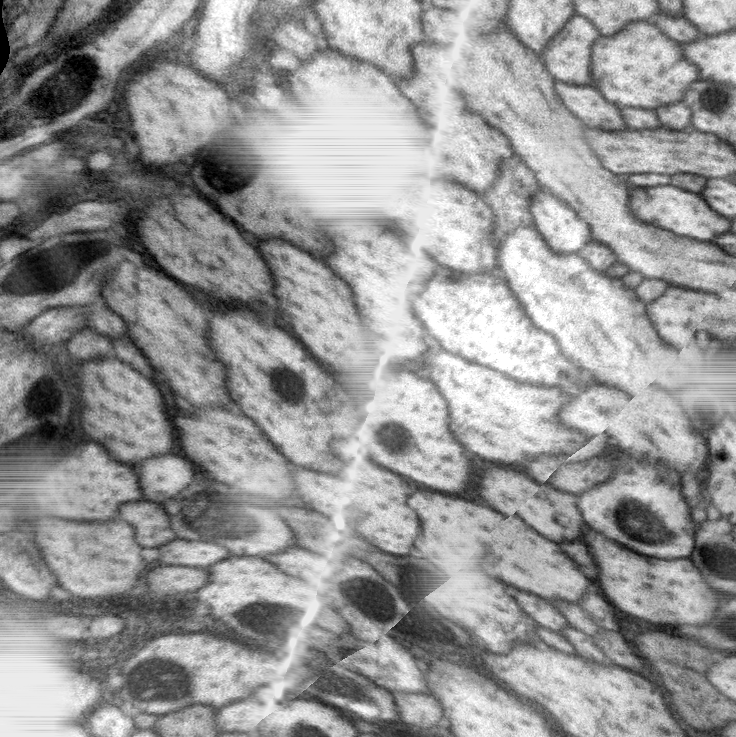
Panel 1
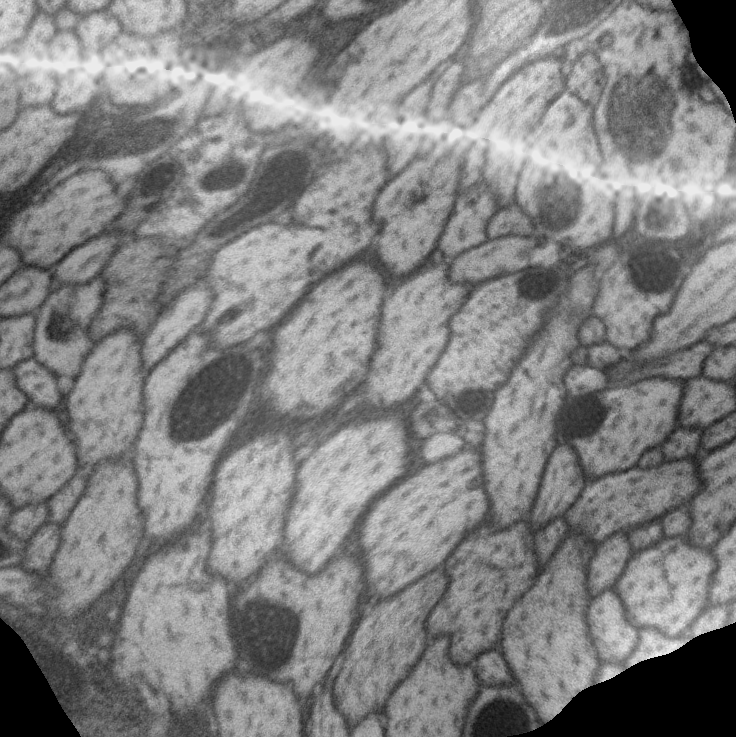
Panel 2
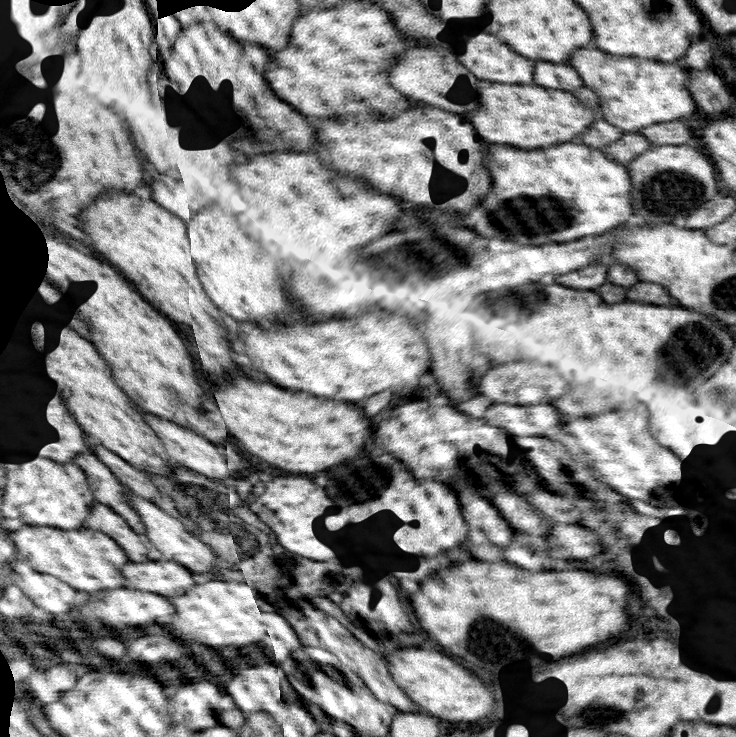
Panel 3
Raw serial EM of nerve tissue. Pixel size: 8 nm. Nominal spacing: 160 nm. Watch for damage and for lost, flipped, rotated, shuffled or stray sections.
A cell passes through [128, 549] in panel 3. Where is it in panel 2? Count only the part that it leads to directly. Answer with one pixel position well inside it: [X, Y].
[15, 336]

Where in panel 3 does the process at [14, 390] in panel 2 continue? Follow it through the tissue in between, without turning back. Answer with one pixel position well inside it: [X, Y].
[42, 493]

